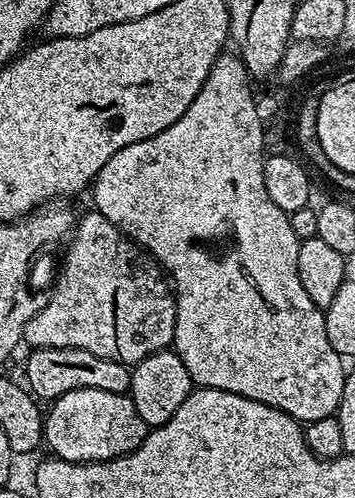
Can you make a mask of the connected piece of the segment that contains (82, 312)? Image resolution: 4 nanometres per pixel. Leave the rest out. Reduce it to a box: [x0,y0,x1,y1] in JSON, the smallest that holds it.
[23,210,175,368]

